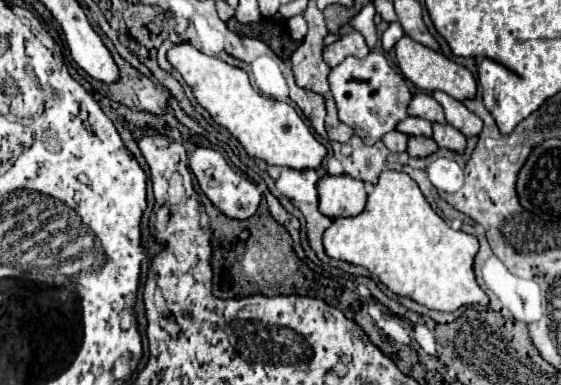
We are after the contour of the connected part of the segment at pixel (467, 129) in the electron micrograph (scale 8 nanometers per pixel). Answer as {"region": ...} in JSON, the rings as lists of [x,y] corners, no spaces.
{"region":[[[433,91],[433,97],[445,109],[447,123],[453,125],[455,129],[459,129],[465,137],[471,137],[471,135],[479,135],[481,133],[483,121],[475,113],[471,113],[461,101],[453,99],[451,95],[447,95],[443,91]]]}

